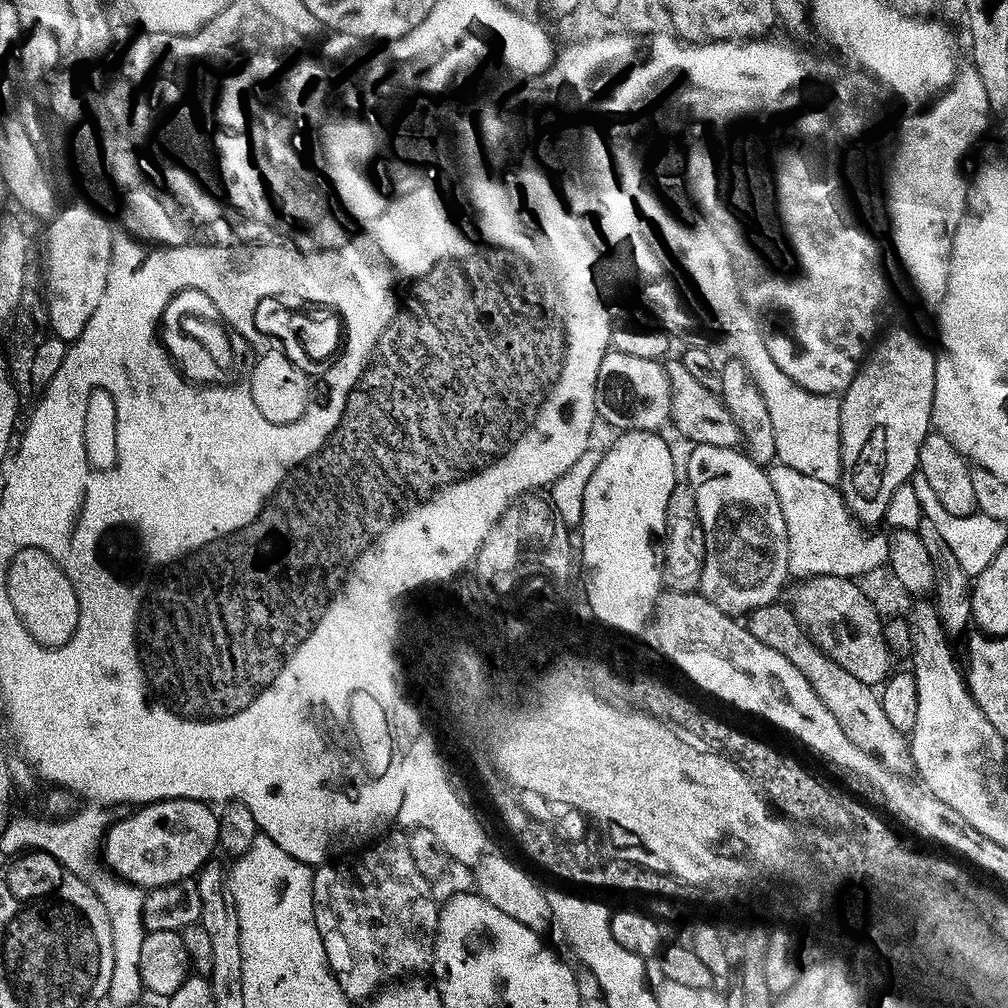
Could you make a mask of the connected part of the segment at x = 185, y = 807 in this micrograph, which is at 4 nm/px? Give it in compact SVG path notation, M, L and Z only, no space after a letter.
M158 800L135 809L133 816L120 820L102 840L102 860L108 863L107 871L121 881L136 885L141 890L151 890L191 881L205 864L213 859L220 839L217 813L202 800Z

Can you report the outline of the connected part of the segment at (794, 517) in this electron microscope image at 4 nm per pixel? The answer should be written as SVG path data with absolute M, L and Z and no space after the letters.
M781 463L768 472L768 477L786 522L788 570L793 577L830 576L856 580L872 570L872 544L865 538L863 527L850 515L837 485L818 482L818 478L798 474L798 470L790 470L790 466Z

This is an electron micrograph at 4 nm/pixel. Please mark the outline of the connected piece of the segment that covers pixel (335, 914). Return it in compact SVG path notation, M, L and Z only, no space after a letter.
M385 835L365 847L353 864L344 864L341 868L320 866L312 873L314 922L318 926L322 946L326 946L330 970L342 994L350 1002L367 1002L381 988L424 974L420 972L427 973L432 966L440 909L432 897L430 881L418 871L418 866L414 866L414 858L410 858L407 839L400 837L399 840L392 835Z

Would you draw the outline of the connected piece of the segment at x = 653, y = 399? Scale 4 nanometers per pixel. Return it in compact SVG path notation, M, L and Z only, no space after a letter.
M609 350L607 354L602 358L602 366L598 366L598 382L596 383L596 414L601 421L604 420L612 428L617 428L617 433L623 434L625 432L655 432L659 433L660 428L668 428L672 419L672 384L668 381L668 374L665 365L657 360L647 360L646 358L638 358L631 356L631 354L624 354Z

